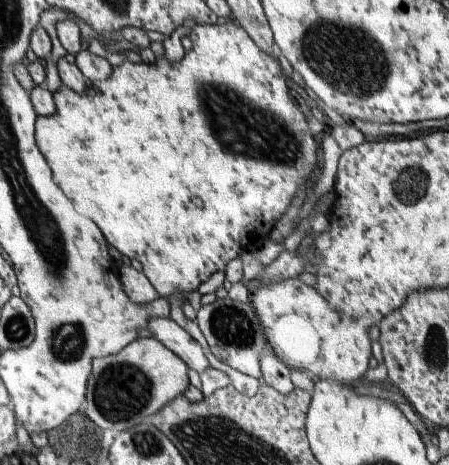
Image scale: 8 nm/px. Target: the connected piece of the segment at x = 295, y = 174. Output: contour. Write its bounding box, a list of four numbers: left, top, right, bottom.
[35,19,319,298]

